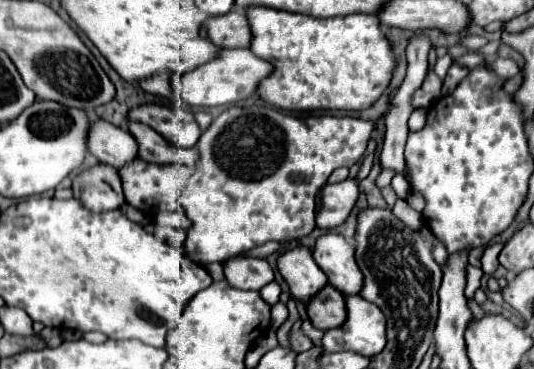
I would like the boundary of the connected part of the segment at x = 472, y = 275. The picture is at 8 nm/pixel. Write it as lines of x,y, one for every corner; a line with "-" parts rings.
469,269
467,271
467,287
465,287
465,297
473,299
475,291
479,289
479,281
481,281
481,269

